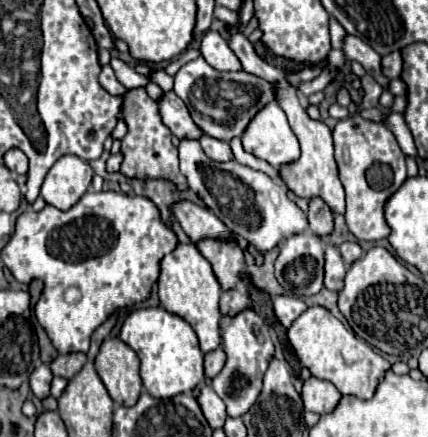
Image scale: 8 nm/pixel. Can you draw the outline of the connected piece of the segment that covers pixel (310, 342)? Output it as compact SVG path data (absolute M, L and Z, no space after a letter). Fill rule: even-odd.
M310 306L304 314L300 314L300 318L296 318L296 322L292 322L288 328L288 340L302 366L308 368L314 378L328 380L342 394L352 394L362 400L374 396L376 386L390 368L388 360L384 360L378 351L372 350L372 346L362 338L348 332L346 326L322 306Z

